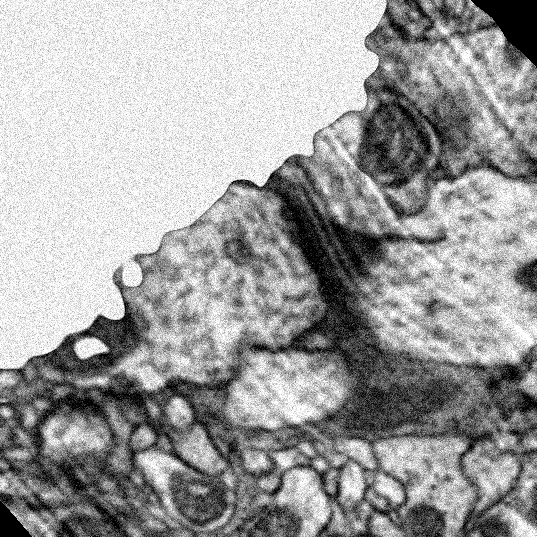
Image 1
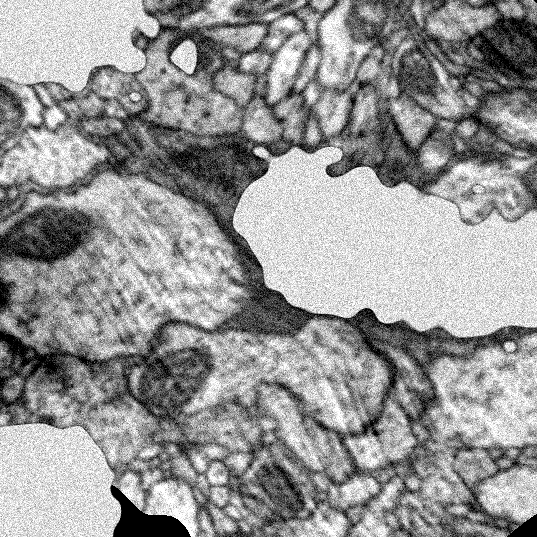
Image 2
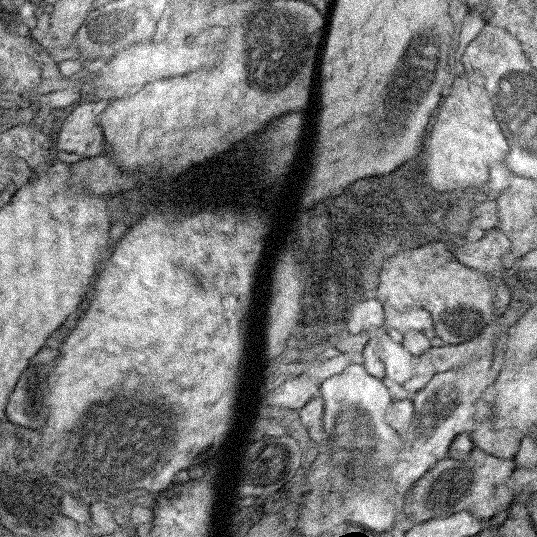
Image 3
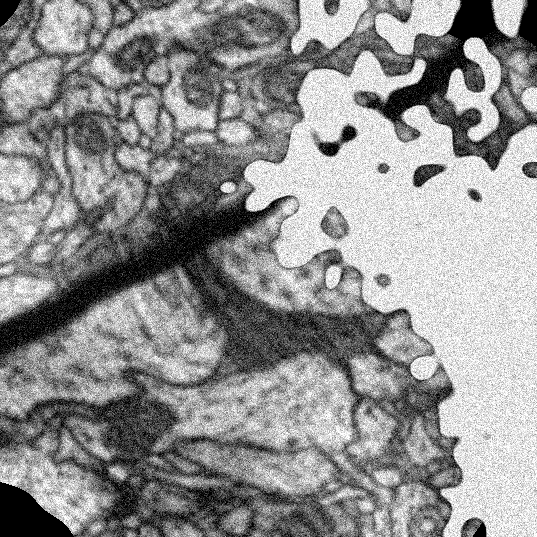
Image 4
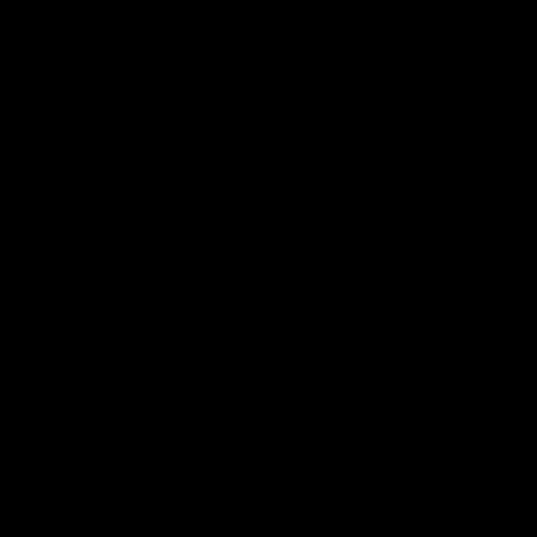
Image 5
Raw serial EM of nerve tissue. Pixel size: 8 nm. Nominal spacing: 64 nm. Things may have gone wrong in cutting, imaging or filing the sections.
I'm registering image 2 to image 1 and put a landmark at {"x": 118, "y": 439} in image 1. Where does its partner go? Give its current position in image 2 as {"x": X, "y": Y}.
{"x": 492, "y": 124}

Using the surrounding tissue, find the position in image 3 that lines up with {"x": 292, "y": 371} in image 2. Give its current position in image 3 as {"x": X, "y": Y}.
{"x": 192, "y": 87}

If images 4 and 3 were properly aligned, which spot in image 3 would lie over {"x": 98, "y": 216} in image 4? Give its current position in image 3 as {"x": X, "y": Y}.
{"x": 434, "y": 261}

